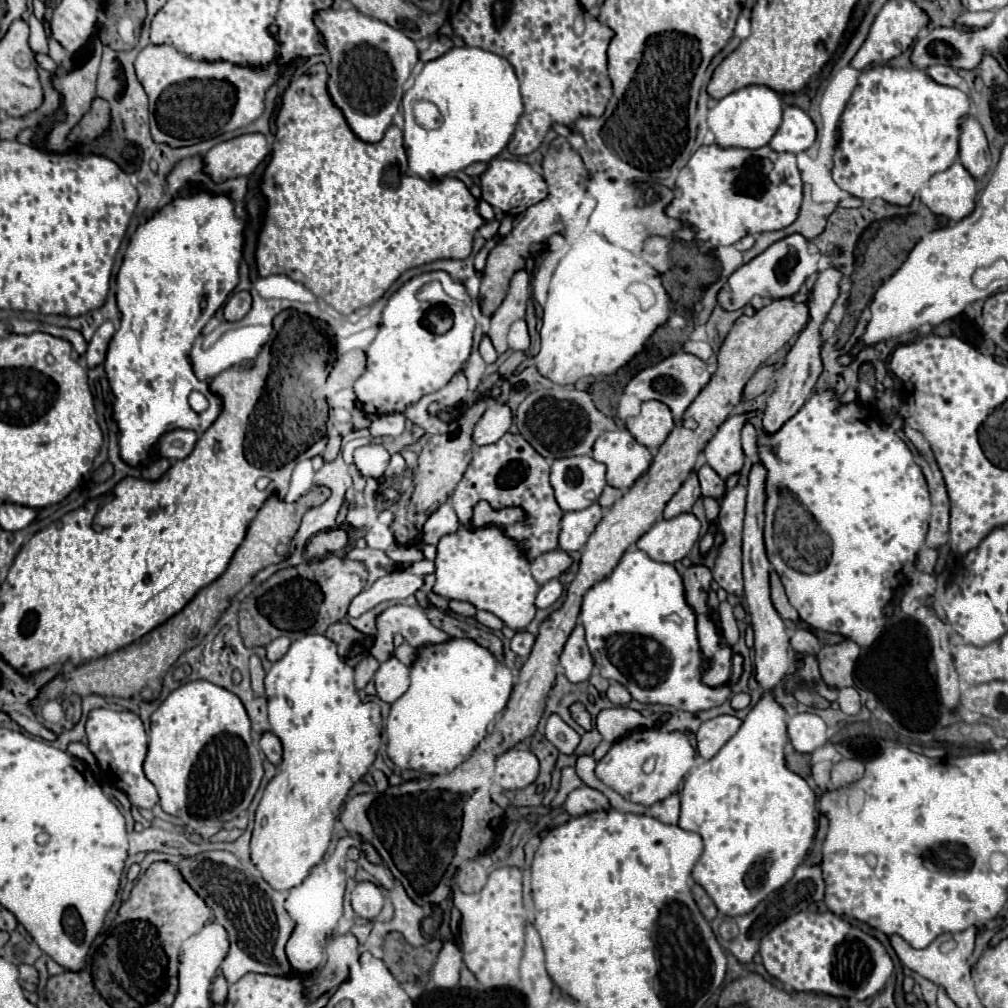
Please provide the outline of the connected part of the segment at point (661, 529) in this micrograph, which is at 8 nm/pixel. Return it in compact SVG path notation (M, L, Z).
M693 512L679 514L669 520L659 520L637 540L637 548L647 552L657 562L677 562L687 556L699 540L701 522Z

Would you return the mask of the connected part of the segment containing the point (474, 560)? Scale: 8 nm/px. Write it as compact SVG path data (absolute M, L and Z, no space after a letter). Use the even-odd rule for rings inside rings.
M481 500L473 508L473 530L467 530L463 524L457 532L447 534L437 544L435 558L435 586L433 592L447 600L471 602L477 610L487 610L499 616L505 626L513 630L523 630L535 616L535 596L537 582L531 574L531 560L509 538L503 526L525 520L527 514L523 508L501 508L495 510L491 504Z

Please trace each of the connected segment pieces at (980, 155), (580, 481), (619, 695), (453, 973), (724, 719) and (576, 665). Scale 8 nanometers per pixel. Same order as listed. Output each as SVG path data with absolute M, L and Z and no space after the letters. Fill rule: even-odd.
M965 116L961 122L959 160L971 172L971 176L975 176L975 180L983 178L991 166L991 154L985 132L973 116Z
M591 456L559 458L551 464L551 486L565 512L591 506L593 500L587 500L585 494L593 492L599 498L605 484L605 466Z
M613 682L607 690L607 698L615 704L615 706L627 706L631 702L631 694L617 682Z
M455 940L443 944L437 962L431 970L431 980L439 988L455 988L459 984L459 970L463 966L463 950Z
M721 714L717 718L711 718L701 724L697 730L697 752L709 760L713 758L721 746L739 730L741 720L731 714Z
M581 622L575 626L561 652L561 666L569 682L585 682L593 668L593 658L585 642L585 630Z

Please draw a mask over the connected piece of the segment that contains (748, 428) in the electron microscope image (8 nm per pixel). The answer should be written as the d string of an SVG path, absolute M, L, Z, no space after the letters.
M745 424L741 430L741 440L743 440L743 452L749 458L757 458L757 430L751 424Z

